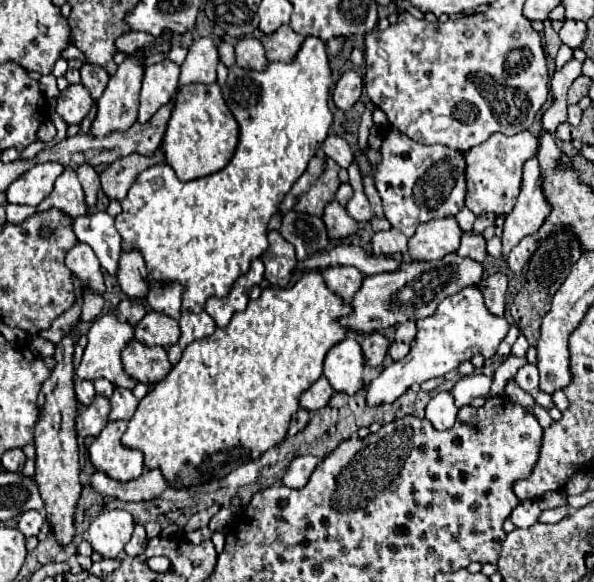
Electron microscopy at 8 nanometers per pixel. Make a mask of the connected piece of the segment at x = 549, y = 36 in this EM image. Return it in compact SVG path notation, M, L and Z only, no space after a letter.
M544 20L544 46L546 46L548 56L552 56L552 58L556 56L558 48L562 46L562 42L560 42L560 38L558 38L558 32L552 30L550 20Z

